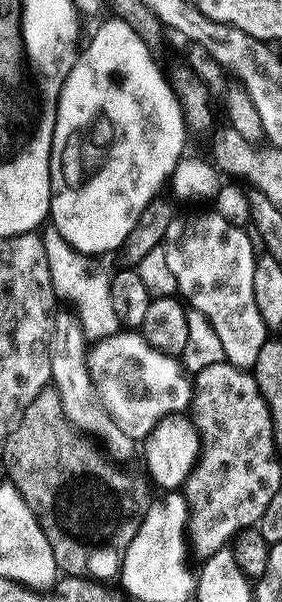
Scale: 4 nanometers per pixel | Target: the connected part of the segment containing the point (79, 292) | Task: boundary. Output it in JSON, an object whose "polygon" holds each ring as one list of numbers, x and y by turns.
{"polygon":[[53,224,41,231,44,252,48,255,48,272,52,276,52,288,59,299,71,302,73,313,82,325,82,335,87,340,110,338,119,333,120,323,112,308,109,273,102,274,102,266,97,257,80,252,64,236,60,236]]}

